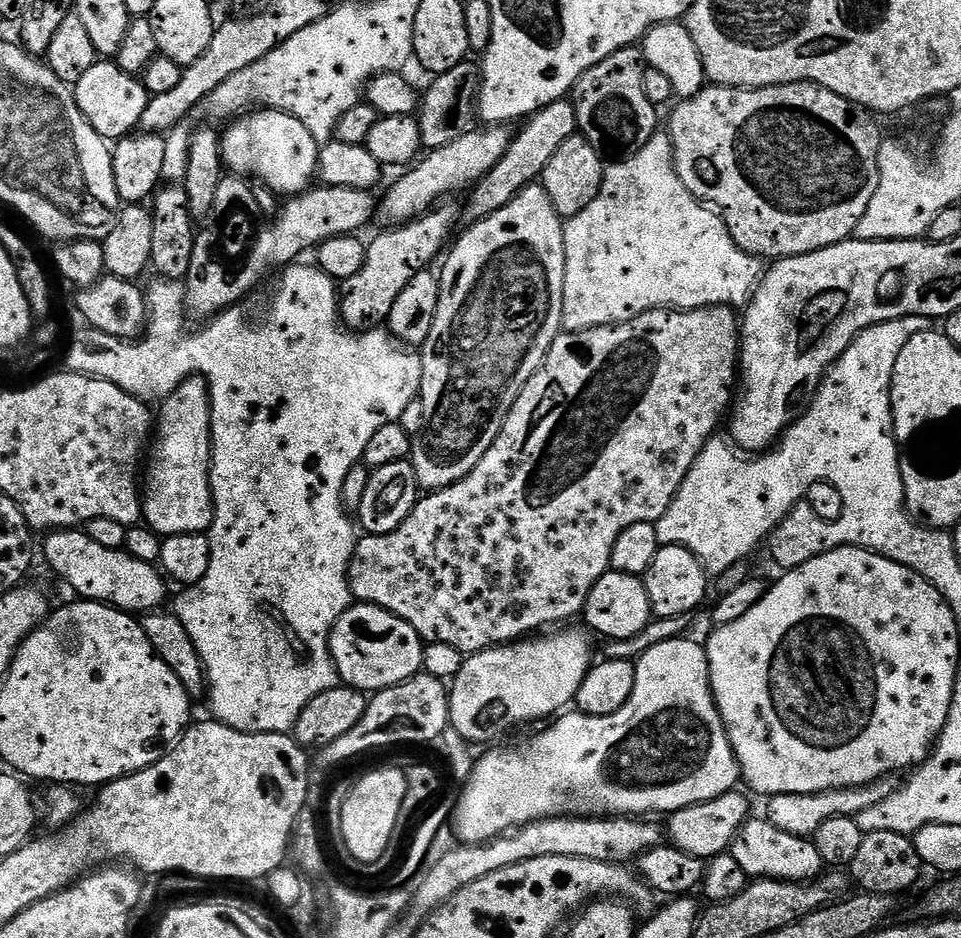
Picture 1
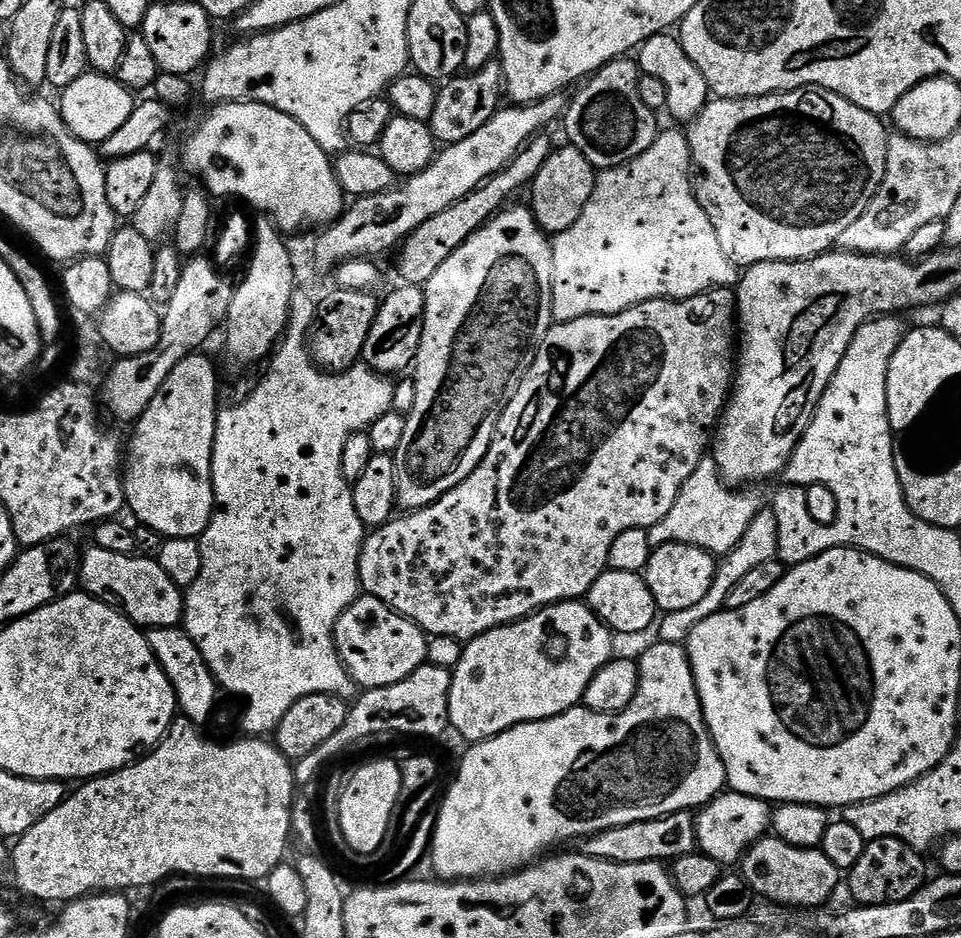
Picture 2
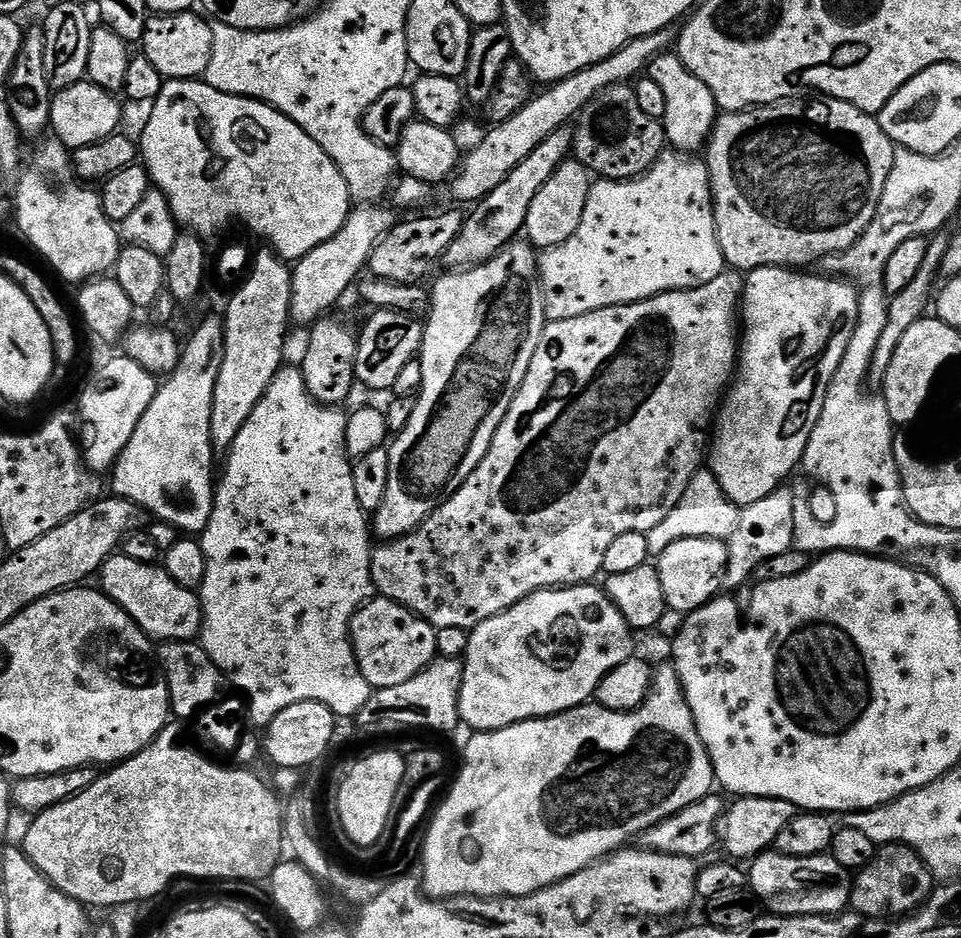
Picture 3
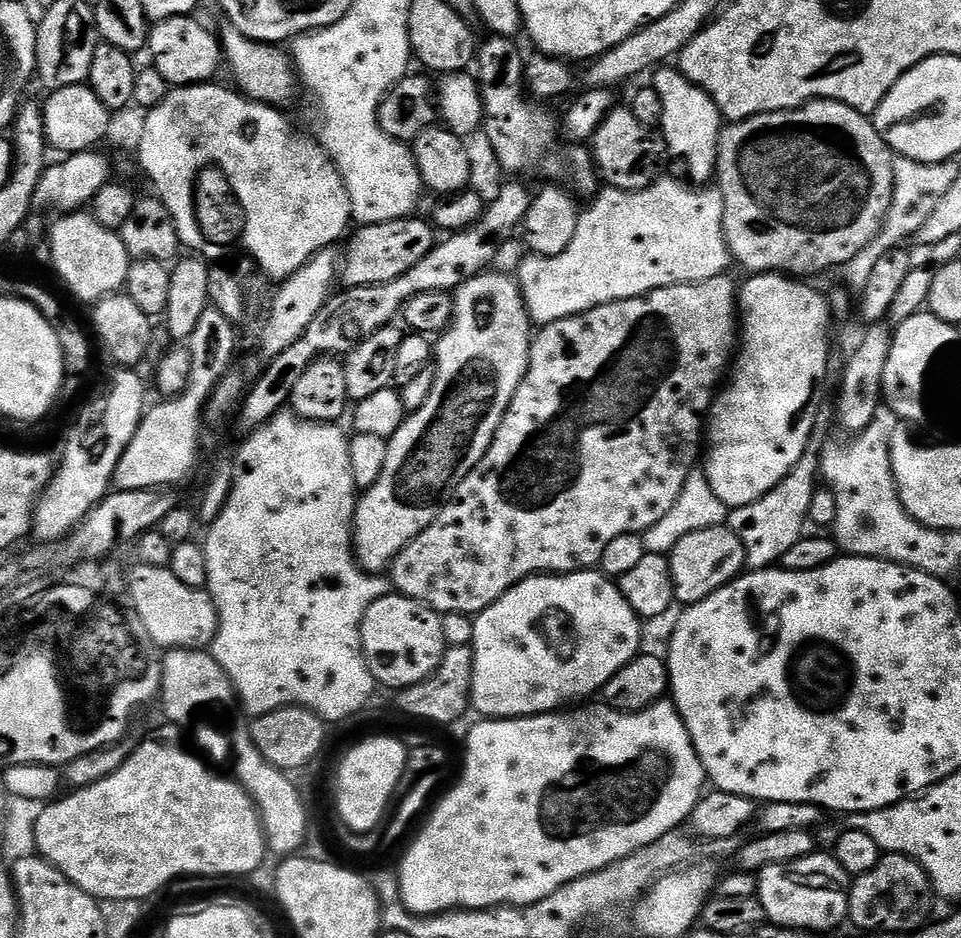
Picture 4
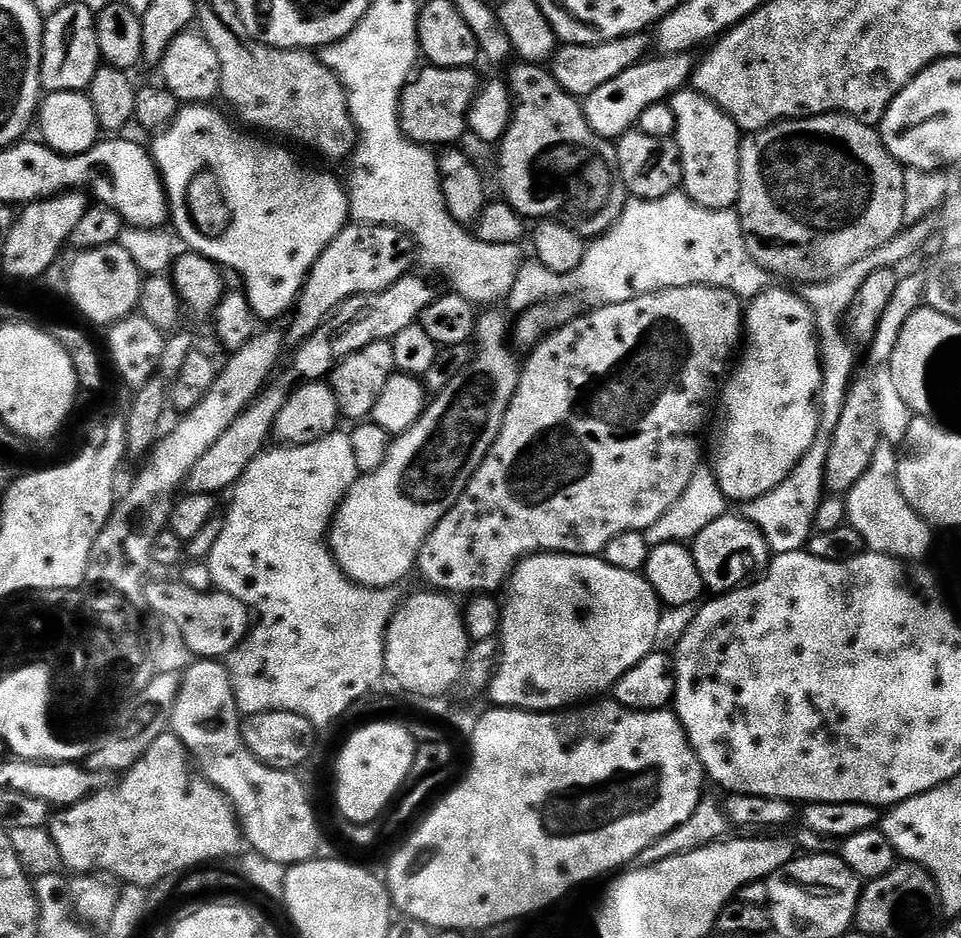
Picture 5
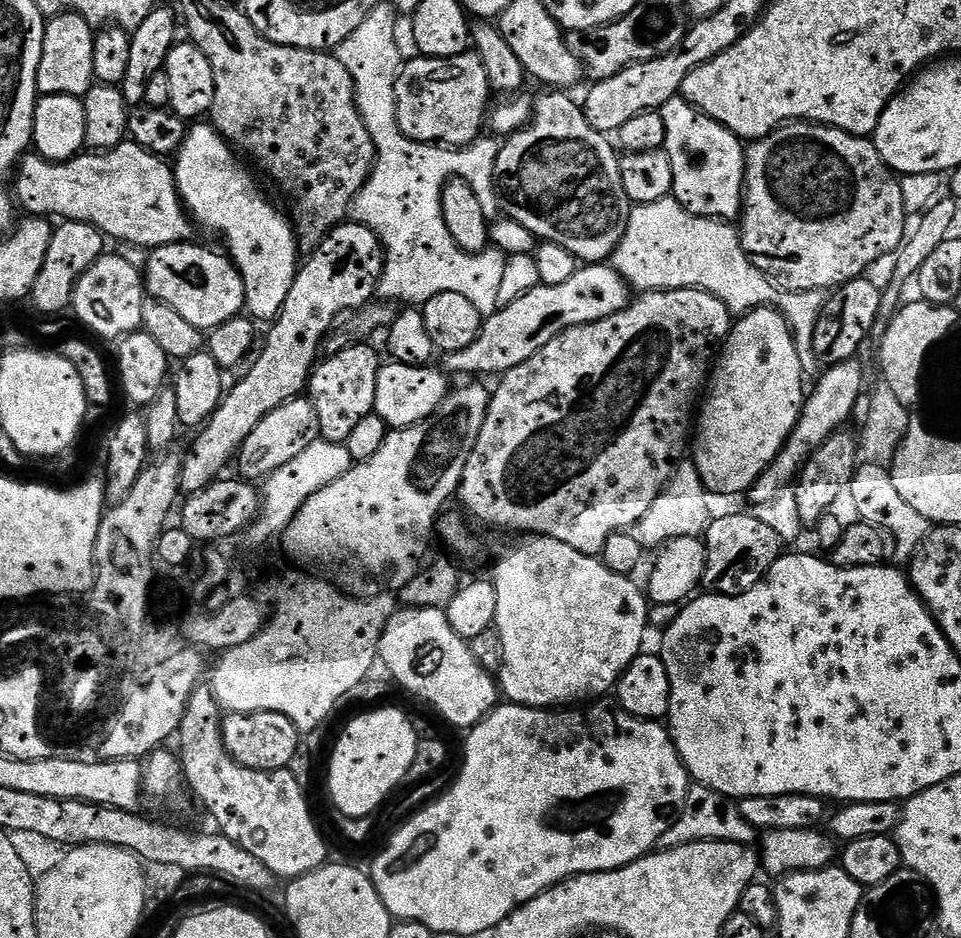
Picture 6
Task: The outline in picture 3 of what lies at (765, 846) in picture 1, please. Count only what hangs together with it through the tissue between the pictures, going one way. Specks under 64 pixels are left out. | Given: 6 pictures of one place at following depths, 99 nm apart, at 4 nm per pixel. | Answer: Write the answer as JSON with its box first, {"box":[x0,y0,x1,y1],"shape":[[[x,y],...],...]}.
{"box":[748,850,852,916],"shape":[[[775,850],[761,852],[751,861],[748,882],[761,905],[778,916],[834,916],[845,911],[852,898],[849,869],[828,854],[784,856]]]}

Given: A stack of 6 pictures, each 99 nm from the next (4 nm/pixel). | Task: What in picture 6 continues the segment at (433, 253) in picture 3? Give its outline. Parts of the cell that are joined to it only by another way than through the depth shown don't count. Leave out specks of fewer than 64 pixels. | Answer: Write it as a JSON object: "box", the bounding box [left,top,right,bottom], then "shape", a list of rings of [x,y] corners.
{"box":[180,222,384,494],"shape":[[[345,222],[332,229],[327,236],[324,237],[324,241],[316,247],[315,252],[311,253],[307,257],[308,260],[299,265],[296,277],[294,278],[294,286],[290,286],[290,294],[286,294],[286,302],[282,306],[279,316],[275,320],[271,321],[270,327],[272,328],[268,332],[268,337],[264,340],[264,349],[256,356],[256,361],[248,368],[248,373],[237,382],[236,385],[231,385],[230,390],[225,391],[224,399],[221,400],[218,410],[214,410],[214,414],[208,419],[207,424],[203,428],[199,429],[196,441],[192,444],[192,449],[188,452],[188,457],[185,455],[182,460],[182,467],[180,469],[180,486],[185,493],[191,494],[193,492],[201,492],[206,486],[210,486],[214,481],[221,479],[225,475],[224,467],[228,463],[237,459],[238,453],[242,445],[246,442],[246,438],[250,438],[250,430],[254,430],[254,426],[258,426],[258,422],[262,422],[262,418],[266,418],[266,414],[270,414],[270,410],[278,410],[278,406],[282,406],[286,402],[295,400],[297,396],[301,395],[308,387],[308,378],[312,375],[312,369],[317,363],[318,357],[322,352],[322,345],[324,343],[325,336],[328,335],[328,331],[332,328],[332,323],[340,317],[341,312],[352,312],[356,308],[362,308],[365,304],[369,303],[377,295],[380,287],[380,275],[384,273],[384,248],[380,244],[380,240],[374,234],[374,230],[370,230],[366,226],[355,222]]]}

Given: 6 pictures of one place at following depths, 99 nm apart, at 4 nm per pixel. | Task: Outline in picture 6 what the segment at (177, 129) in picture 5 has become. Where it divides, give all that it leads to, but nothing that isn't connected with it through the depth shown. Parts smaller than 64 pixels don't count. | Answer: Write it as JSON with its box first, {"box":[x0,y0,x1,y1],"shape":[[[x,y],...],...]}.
{"box":[174,123,298,322],"shape":[[[193,123],[174,157],[176,189],[189,217],[199,227],[201,224],[206,231],[224,239],[227,255],[244,280],[247,315],[256,322],[271,322],[279,316],[286,294],[294,286],[298,241],[291,219],[260,193],[255,178],[240,165],[239,159],[211,123]]]}

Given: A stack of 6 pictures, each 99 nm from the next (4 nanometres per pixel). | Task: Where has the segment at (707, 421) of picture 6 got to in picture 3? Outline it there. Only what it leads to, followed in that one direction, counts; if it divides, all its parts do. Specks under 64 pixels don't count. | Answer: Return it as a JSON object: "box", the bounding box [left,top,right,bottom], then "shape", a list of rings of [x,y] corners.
{"box":[710,268,856,509],"shape":[[[755,268],[753,272],[747,273],[742,297],[742,351],[738,356],[738,371],[735,373],[734,383],[731,385],[730,391],[723,397],[718,409],[718,415],[714,421],[714,435],[710,440],[710,471],[714,474],[718,486],[722,486],[722,490],[728,496],[728,499],[741,509],[771,495],[801,467],[808,439],[822,414],[822,406],[830,382],[838,370],[842,354],[848,353],[849,339],[853,323],[856,321],[856,311],[856,289],[847,279],[811,276],[807,271],[791,268]]]}

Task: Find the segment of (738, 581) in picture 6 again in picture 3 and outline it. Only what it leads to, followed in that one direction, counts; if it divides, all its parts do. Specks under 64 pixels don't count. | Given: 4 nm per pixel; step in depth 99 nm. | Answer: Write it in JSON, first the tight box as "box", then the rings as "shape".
{"box":[654,538,727,614],"shape":[[[682,538],[666,546],[666,550],[662,550],[654,564],[662,582],[665,609],[687,614],[717,599],[718,593],[723,589],[723,578],[727,574],[727,558],[727,543],[714,538]]]}

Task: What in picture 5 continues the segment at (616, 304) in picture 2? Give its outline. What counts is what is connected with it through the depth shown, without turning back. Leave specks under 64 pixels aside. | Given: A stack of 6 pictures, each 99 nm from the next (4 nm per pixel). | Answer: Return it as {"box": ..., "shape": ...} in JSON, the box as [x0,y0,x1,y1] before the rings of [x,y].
{"box":[506,190,773,312],"shape":[[[680,190],[657,200],[633,199],[628,203],[632,204],[626,205],[621,210],[616,225],[609,232],[601,231],[585,247],[579,266],[572,272],[555,272],[542,266],[535,258],[525,259],[514,278],[512,289],[508,292],[506,304],[514,308],[514,311],[520,312],[525,308],[532,308],[535,304],[551,302],[565,294],[572,294],[568,292],[585,292],[601,305],[617,304],[632,300],[636,296],[644,296],[648,292],[657,292],[659,288],[685,288],[696,283],[711,288],[725,288],[735,296],[751,298],[764,289],[773,287],[772,273],[764,271],[762,266],[754,262],[754,258],[750,258],[744,245],[744,236],[740,233],[739,217],[735,211],[703,208]]]}

